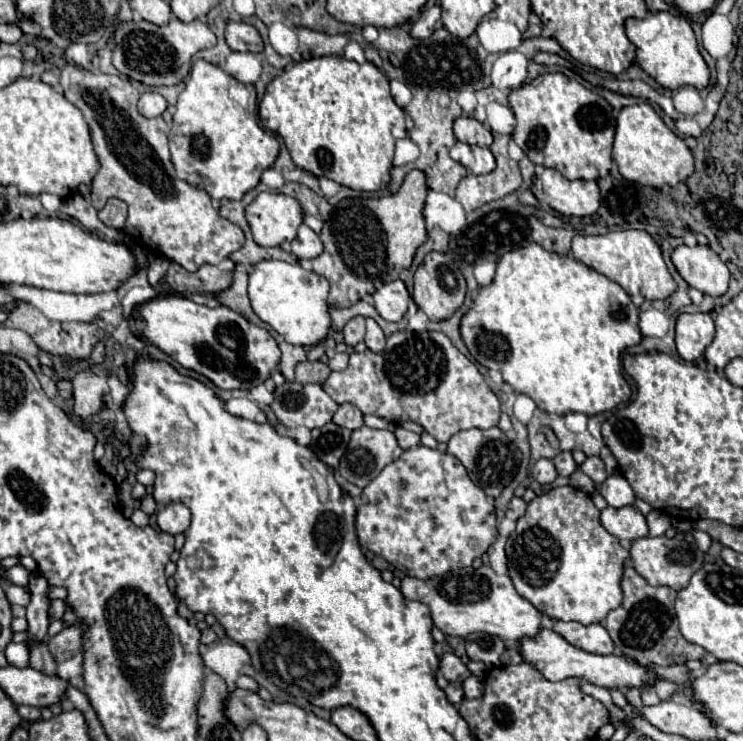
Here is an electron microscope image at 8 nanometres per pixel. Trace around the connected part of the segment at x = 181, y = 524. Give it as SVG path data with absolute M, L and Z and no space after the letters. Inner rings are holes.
M170 503L158 511L158 527L170 535L184 533L190 525L190 509L180 503Z

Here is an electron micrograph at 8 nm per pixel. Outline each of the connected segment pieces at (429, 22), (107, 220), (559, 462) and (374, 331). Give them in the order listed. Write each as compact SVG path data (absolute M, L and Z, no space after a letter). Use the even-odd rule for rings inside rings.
M434 5L430 9L426 9L420 19L412 25L410 29L410 37L414 39L424 39L424 37L430 37L432 31L434 31L434 25L440 21L440 7Z
M112 201L108 203L100 213L98 213L100 221L108 227L114 227L114 229L124 229L124 223L126 223L126 203L122 201Z
M562 451L562 453L558 453L558 455L552 459L552 463L554 463L558 475L562 475L562 477L570 477L570 475L574 473L574 469L578 467L576 461L572 459L572 453L570 453L570 451Z
M366 319L366 347L374 353L380 353L386 345L386 335L382 333L382 329L378 327L378 323L374 319Z

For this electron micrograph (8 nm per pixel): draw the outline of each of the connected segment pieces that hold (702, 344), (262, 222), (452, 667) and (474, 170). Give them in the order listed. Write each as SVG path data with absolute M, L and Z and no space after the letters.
M682 313L676 321L676 347L684 361L696 361L714 339L714 321L708 313Z
M262 191L248 205L246 219L254 241L262 247L274 247L296 237L296 229L302 223L302 207L290 195Z
M446 653L442 659L440 659L440 671L442 675L452 683L452 681L464 681L470 671L466 669L466 665L460 661L458 655L454 653Z
M456 141L456 145L450 149L450 157L464 165L472 175L488 175L496 167L494 155L490 153L488 147L466 145Z

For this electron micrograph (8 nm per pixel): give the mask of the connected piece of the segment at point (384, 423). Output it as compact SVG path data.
M364 415L363 419L364 419L364 424L369 427L377 429L387 429L390 431L394 431L396 428L395 423L389 422L386 419L382 419L374 415Z

